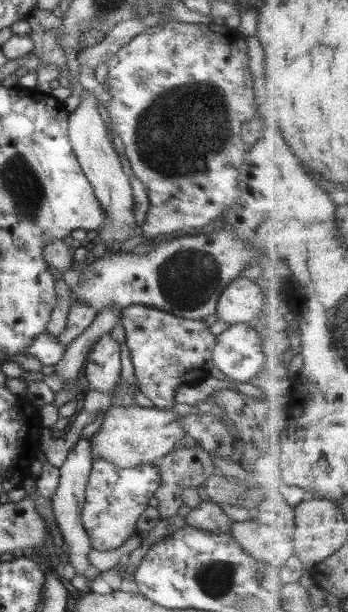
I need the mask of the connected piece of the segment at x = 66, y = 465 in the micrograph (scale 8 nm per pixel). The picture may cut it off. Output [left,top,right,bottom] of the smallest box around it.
[50,437,98,581]

